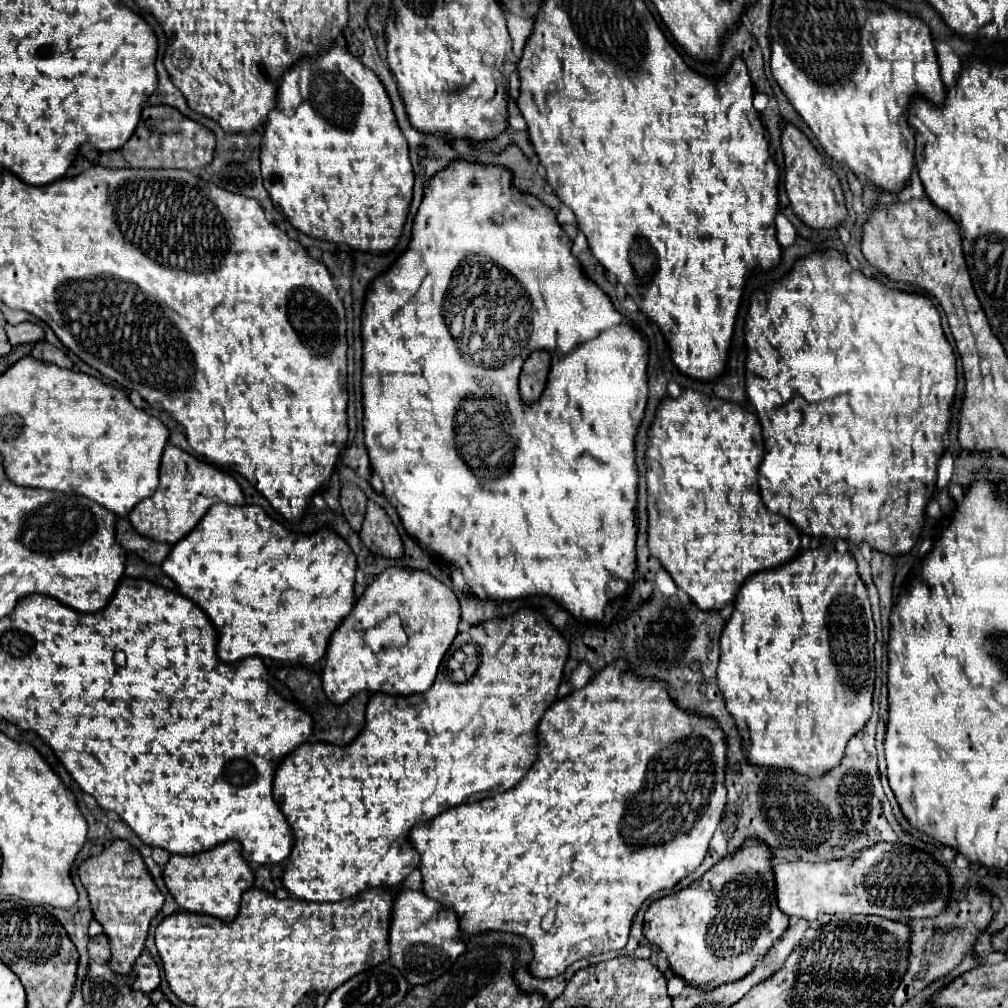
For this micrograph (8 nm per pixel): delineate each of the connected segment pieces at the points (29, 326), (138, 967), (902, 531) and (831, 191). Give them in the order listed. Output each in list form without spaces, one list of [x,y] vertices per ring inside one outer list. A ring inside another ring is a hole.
[[[19,323],[15,327],[7,327],[7,337],[11,345],[21,345],[21,343],[37,343],[45,337],[45,333],[35,323]]]
[[[143,953],[143,955],[135,961],[133,971],[137,973],[137,981],[133,983],[133,989],[151,993],[151,991],[155,991],[155,989],[159,987],[161,973],[159,973],[159,967],[157,967],[157,963],[153,961],[153,957],[151,957],[149,953]]]
[[[829,249],[825,253],[813,253],[797,259],[791,271],[769,287],[767,299],[763,299],[763,289],[751,295],[749,311],[745,317],[745,345],[745,387],[763,427],[765,443],[765,455],[759,467],[759,491],[765,507],[769,507],[769,511],[777,511],[779,515],[785,515],[803,533],[815,537],[841,537],[855,545],[869,541],[873,549],[891,555],[907,553],[921,531],[925,505],[935,489],[937,461],[943,453],[943,433],[949,427],[949,411],[957,383],[955,355],[943,335],[941,317],[933,301],[923,293],[887,287],[881,283],[881,279],[865,275],[861,269],[853,269],[837,249]]]
[[[785,123],[781,129],[781,147],[785,157],[785,189],[795,215],[813,229],[837,227],[847,217],[837,173],[825,163],[825,157],[813,147],[809,137],[791,123]]]

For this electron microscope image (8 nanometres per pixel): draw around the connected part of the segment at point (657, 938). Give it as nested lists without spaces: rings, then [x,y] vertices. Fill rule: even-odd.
[[[747,839],[735,853],[715,863],[701,879],[649,905],[645,913],[643,935],[649,943],[655,943],[667,955],[673,973],[681,975],[687,985],[699,989],[713,989],[721,983],[745,977],[755,967],[757,959],[765,955],[771,949],[773,941],[781,937],[781,933],[787,929],[789,917],[785,917],[785,913],[777,907],[771,859],[773,851],[765,847],[765,843],[757,839]]]

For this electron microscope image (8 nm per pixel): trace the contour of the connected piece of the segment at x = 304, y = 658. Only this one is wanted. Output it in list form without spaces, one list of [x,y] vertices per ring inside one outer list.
[[[217,503],[217,505],[209,507],[209,513],[203,515],[201,523],[197,523],[197,527],[185,539],[175,543],[171,551],[173,553],[169,553],[163,563],[163,571],[177,583],[179,591],[185,597],[193,599],[193,603],[197,603],[209,615],[215,631],[219,635],[219,643],[217,643],[219,653],[217,655],[223,659],[223,663],[235,663],[245,657],[271,657],[271,659],[279,659],[279,661],[293,661],[293,663],[309,663],[311,665],[325,655],[331,633],[341,625],[343,617],[349,615],[349,611],[355,605],[357,559],[355,559],[355,553],[351,551],[351,547],[347,545],[347,541],[341,539],[333,529],[319,529],[313,535],[289,531],[283,525],[275,523],[259,505],[241,505],[239,507],[239,505]]]

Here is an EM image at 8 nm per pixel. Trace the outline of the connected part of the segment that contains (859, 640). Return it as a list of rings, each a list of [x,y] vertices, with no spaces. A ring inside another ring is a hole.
[[[821,545],[817,549],[801,549],[797,557],[793,557],[789,563],[783,563],[777,569],[759,571],[751,575],[741,591],[737,593],[737,599],[733,603],[733,613],[727,619],[723,633],[721,633],[721,661],[717,667],[717,681],[721,687],[721,693],[727,701],[727,709],[733,715],[743,741],[745,741],[745,755],[751,763],[757,765],[773,765],[773,767],[791,767],[797,773],[803,775],[823,775],[831,767],[835,767],[843,753],[845,745],[851,735],[859,733],[869,715],[871,715],[871,695],[873,695],[873,681],[875,681],[875,659],[873,659],[873,643],[875,643],[875,625],[871,617],[871,605],[867,597],[867,589],[859,577],[857,563],[853,555],[837,553],[833,545]]]

